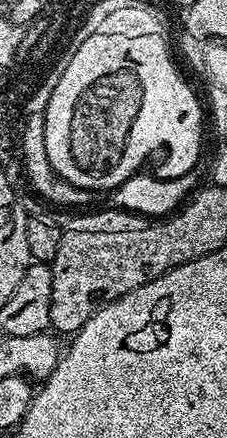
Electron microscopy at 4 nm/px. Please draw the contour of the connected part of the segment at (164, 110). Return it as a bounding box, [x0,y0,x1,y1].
[44,37,202,191]

